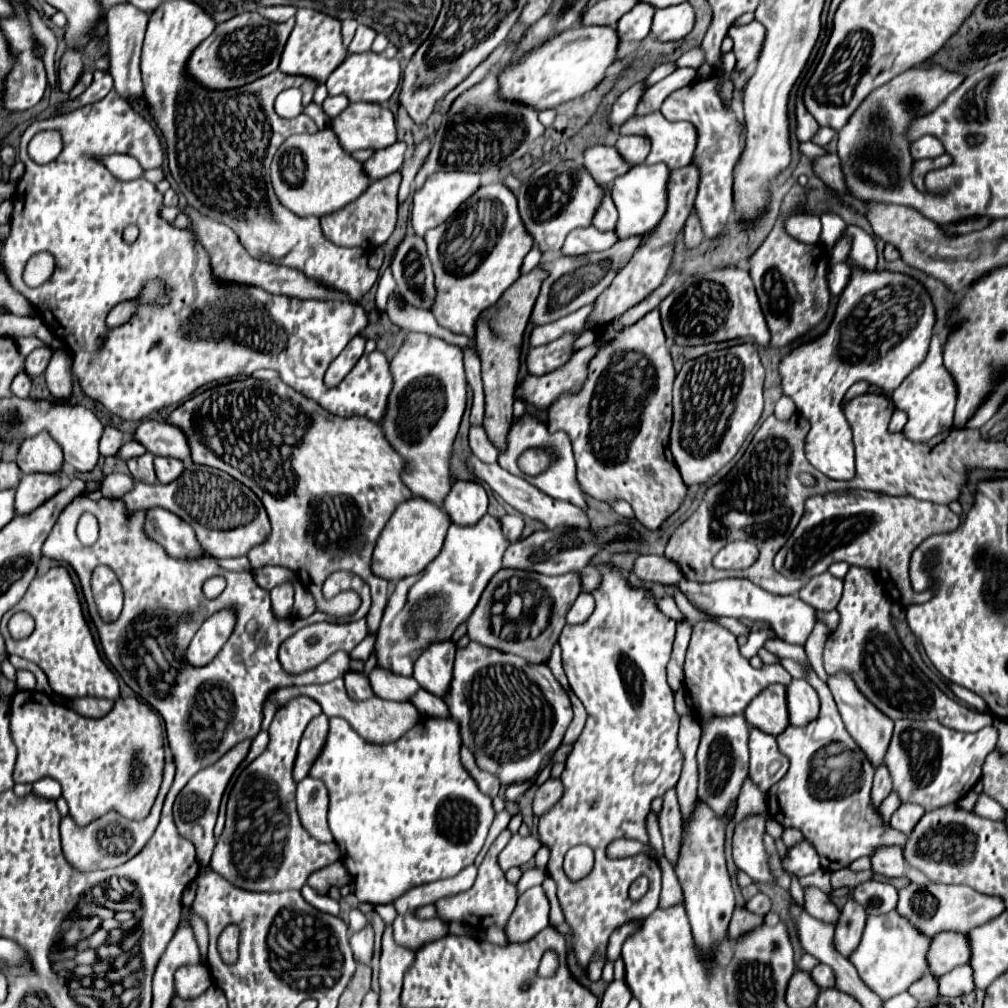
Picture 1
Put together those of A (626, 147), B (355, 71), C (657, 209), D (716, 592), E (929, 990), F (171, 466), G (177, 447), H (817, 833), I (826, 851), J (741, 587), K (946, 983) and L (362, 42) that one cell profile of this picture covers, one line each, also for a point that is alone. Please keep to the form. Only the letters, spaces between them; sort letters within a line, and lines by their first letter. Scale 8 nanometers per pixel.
A
B
C
D J
E
F
G
H I
K
L

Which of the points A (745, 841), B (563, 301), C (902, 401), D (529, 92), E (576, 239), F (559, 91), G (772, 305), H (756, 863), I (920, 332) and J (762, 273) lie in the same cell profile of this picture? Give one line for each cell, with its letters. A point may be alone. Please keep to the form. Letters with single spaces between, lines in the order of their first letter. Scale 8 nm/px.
A H
B
C
D F
E
G J
I

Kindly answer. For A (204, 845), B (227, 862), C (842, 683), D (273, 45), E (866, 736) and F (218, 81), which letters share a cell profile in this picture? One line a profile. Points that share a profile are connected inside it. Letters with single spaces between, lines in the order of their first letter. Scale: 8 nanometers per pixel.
A
B
C E
D F

